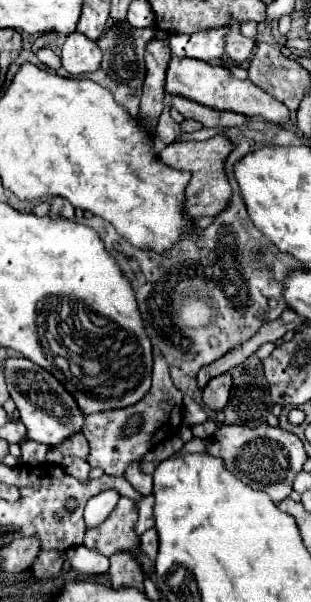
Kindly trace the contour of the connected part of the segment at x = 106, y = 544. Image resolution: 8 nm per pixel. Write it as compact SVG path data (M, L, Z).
M120 498L116 508L110 512L108 520L96 528L86 528L84 544L88 548L96 548L98 552L112 556L114 552L132 552L142 562L146 574L154 572L154 564L146 560L138 550L138 536L134 532L134 522L138 518L136 502L130 498Z

